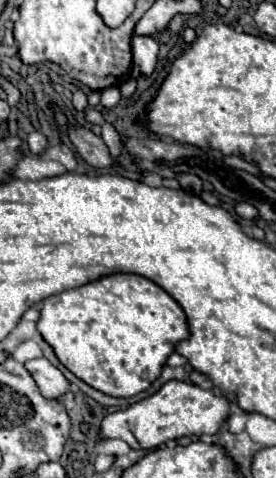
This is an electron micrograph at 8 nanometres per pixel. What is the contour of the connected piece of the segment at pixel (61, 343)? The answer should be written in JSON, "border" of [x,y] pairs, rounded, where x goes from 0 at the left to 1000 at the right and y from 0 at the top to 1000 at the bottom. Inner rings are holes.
{"border":[[[402,571],[156,626],[134,692],[272,789],[402,831],[525,818],[576,789],[627,726],[685,705],[641,630],[569,592],[482,571]]]}

